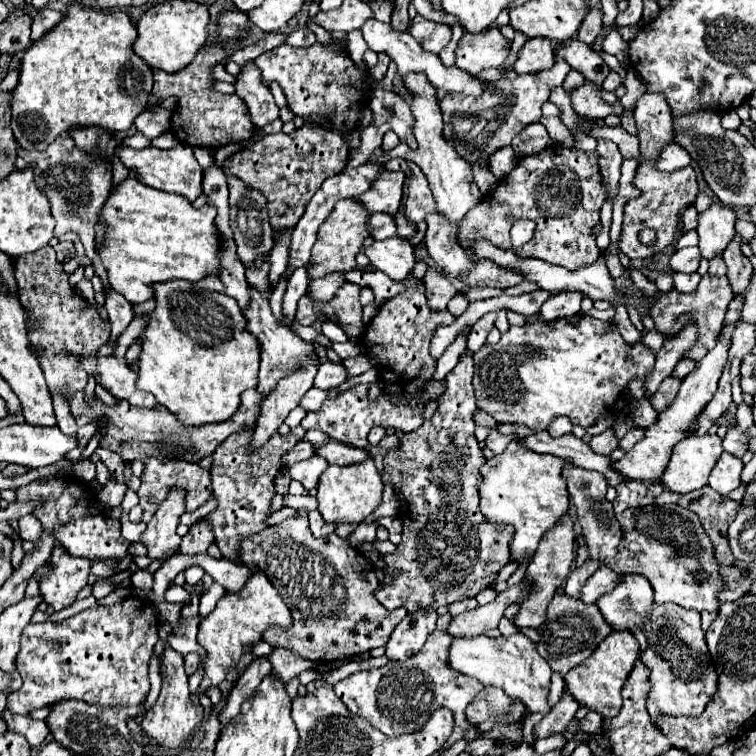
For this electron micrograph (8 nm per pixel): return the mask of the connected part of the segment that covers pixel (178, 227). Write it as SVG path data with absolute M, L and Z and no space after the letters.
M134 176L114 186L96 224L96 252L108 272L112 290L128 302L140 304L152 298L150 284L154 282L174 278L198 282L204 276L216 276L220 238L214 216L216 208L206 204L196 210L184 196L144 186Z

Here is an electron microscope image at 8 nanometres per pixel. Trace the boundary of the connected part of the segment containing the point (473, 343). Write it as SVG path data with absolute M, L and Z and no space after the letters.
M490 312L490 314L486 314L484 318L480 318L480 320L472 326L472 330L470 330L470 334L468 334L468 348L470 348L472 352L474 352L476 348L482 348L482 346L484 346L486 336L488 336L490 328L492 328L494 322L496 322L496 314L498 314L498 312Z

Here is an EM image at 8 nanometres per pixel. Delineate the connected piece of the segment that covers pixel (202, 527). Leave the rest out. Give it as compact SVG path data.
M200 520L200 522L192 524L188 534L182 538L180 552L182 554L200 554L200 552L206 552L212 542L214 542L212 528L206 524L206 520Z

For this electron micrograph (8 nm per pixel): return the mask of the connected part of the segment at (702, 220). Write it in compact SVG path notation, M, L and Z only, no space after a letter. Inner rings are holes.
M710 204L708 210L698 214L698 238L700 238L700 254L704 258L712 258L724 252L726 244L736 236L734 230L736 224L736 214L732 206L724 204Z

